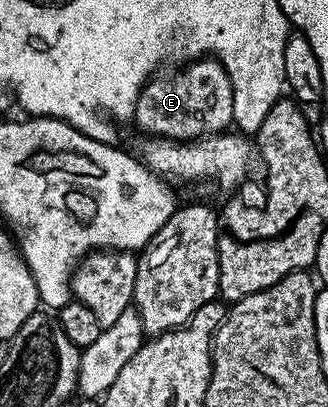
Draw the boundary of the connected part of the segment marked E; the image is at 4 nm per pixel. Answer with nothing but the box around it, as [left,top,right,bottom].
[133,59,234,141]

